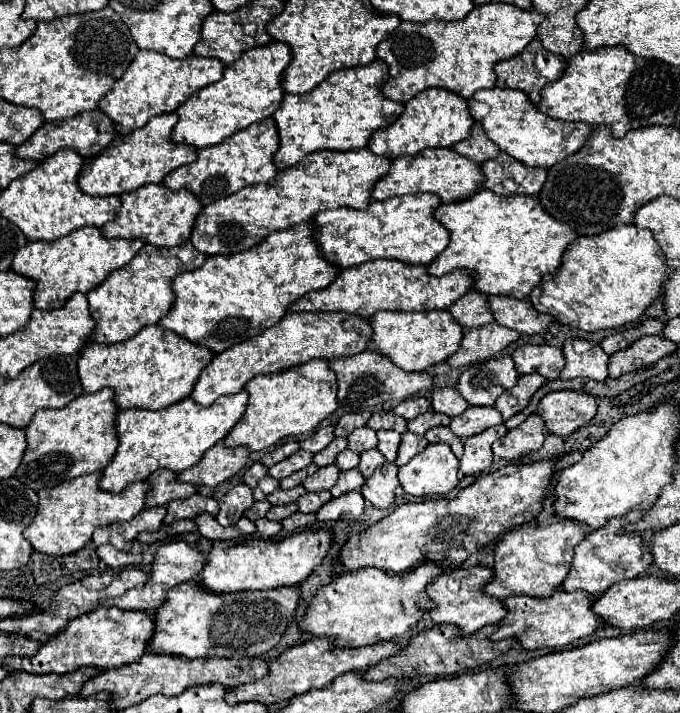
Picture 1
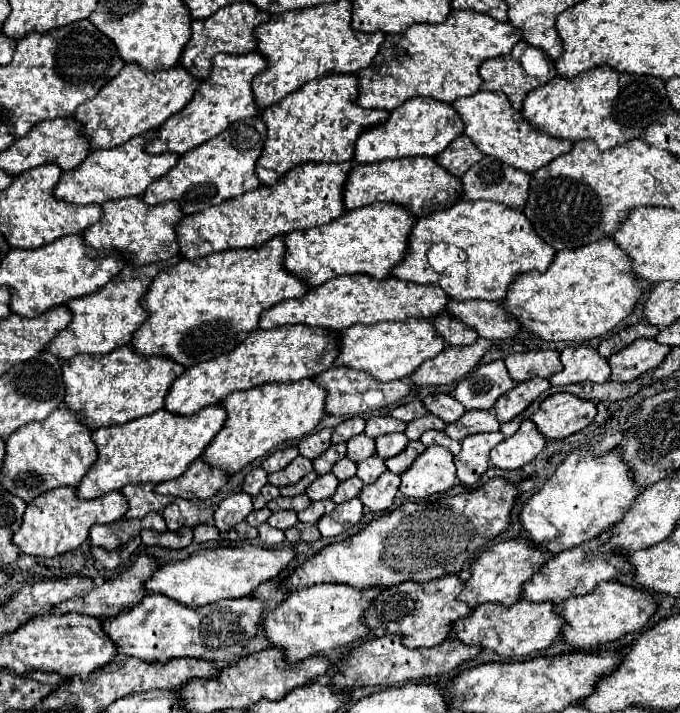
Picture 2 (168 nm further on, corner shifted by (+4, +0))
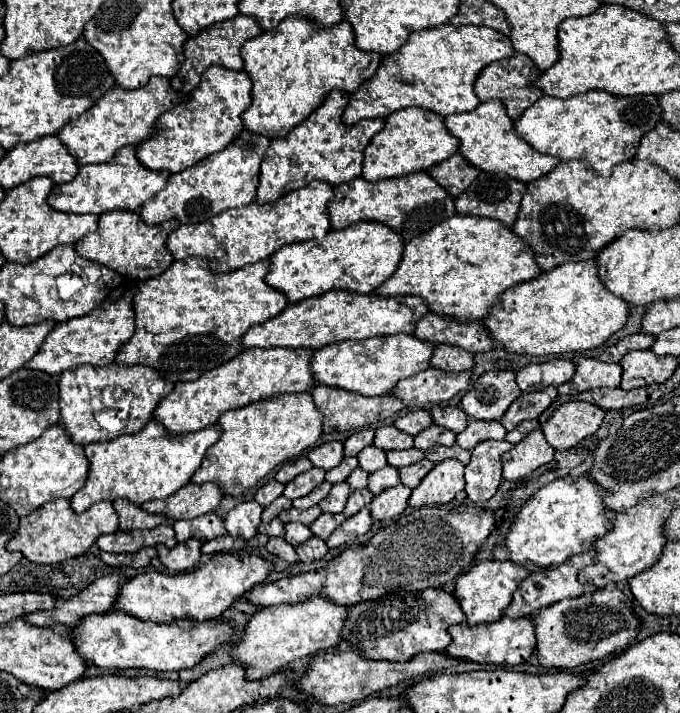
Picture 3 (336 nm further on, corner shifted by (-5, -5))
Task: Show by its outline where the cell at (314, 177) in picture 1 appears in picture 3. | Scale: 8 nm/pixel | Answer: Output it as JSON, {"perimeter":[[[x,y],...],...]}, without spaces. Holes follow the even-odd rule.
{"perimeter":[[[311,181],[303,189],[295,189],[279,197],[273,205],[249,203],[245,207],[229,209],[221,215],[215,215],[209,221],[195,225],[179,225],[167,239],[167,249],[173,259],[185,257],[203,257],[209,261],[209,269],[217,271],[235,271],[239,267],[263,261],[271,257],[279,247],[289,243],[301,243],[311,239],[321,239],[329,229],[327,203],[333,197],[333,187],[323,181]]]}

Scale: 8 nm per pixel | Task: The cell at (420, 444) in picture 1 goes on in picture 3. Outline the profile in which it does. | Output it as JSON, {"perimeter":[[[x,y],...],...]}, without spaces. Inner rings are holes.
{"perimeter":[[[423,459],[423,461],[415,463],[415,465],[403,467],[403,469],[399,469],[401,483],[405,487],[409,487],[409,489],[415,489],[421,483],[421,479],[427,475],[427,471],[431,471],[431,469],[433,469],[433,463],[429,459]]]}

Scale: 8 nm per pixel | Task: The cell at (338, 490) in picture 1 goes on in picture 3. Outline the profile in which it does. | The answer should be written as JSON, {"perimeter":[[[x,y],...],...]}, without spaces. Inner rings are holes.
{"perimeter":[[[369,489],[353,491],[353,493],[349,495],[349,501],[347,501],[345,509],[343,509],[343,515],[345,515],[345,517],[353,517],[353,515],[359,513],[363,507],[367,507],[367,505],[371,503],[371,499],[373,499],[373,495],[371,495]]]}

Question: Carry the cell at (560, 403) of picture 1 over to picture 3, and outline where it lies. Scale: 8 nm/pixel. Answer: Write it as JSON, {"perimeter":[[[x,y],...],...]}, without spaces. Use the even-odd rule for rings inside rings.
{"perimeter":[[[583,401],[561,405],[543,425],[543,435],[553,449],[571,449],[585,437],[593,435],[603,423],[603,409]]]}

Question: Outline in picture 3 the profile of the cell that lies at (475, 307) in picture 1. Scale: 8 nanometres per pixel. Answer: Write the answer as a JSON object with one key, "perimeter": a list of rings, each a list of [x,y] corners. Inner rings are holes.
{"perimeter":[[[439,345],[431,355],[431,367],[445,373],[461,373],[473,367],[473,355],[453,345]]]}

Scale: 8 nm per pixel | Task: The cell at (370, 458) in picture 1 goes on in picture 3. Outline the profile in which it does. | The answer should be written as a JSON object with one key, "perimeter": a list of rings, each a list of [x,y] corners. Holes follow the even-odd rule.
{"perimeter":[[[385,465],[383,469],[379,469],[379,471],[375,471],[375,473],[369,475],[369,485],[367,485],[367,489],[369,489],[373,495],[377,495],[377,493],[381,493],[381,491],[385,491],[385,489],[389,489],[389,487],[399,485],[399,483],[401,483],[399,471],[393,469],[391,465]]]}

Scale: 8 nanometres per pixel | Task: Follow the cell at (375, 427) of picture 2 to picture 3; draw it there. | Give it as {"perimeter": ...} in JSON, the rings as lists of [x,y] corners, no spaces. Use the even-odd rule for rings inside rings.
{"perimeter":[[[379,427],[375,433],[375,447],[383,451],[393,451],[393,449],[411,449],[413,447],[413,437],[391,427]]]}

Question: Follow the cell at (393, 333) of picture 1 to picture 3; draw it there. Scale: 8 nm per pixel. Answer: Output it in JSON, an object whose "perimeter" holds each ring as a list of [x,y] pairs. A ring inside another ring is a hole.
{"perimeter":[[[387,335],[367,341],[341,341],[313,353],[311,375],[317,385],[337,387],[365,397],[387,395],[397,385],[397,381],[423,371],[429,365],[433,349],[433,345],[423,343],[411,335]]]}

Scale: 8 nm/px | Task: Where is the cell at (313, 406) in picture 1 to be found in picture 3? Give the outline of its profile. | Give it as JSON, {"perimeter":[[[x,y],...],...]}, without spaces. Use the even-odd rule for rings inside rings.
{"perimeter":[[[311,393],[281,395],[275,399],[259,401],[255,405],[247,405],[243,409],[227,411],[215,423],[221,427],[223,435],[213,447],[207,449],[201,467],[191,477],[191,483],[215,483],[223,495],[245,495],[267,473],[311,449],[321,437],[321,423],[323,415],[315,407]]]}

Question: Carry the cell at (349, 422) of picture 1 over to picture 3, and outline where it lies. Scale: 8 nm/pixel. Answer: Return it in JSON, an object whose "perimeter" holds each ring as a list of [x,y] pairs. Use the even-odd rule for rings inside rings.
{"perimeter":[[[363,429],[363,431],[355,431],[351,437],[347,437],[345,441],[345,457],[355,457],[363,447],[373,445],[373,437],[375,431],[373,429]]]}

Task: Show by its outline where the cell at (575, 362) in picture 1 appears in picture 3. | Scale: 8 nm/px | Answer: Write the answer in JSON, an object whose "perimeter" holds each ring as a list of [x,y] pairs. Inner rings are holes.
{"perimeter":[[[577,355],[573,357],[575,377],[557,387],[559,395],[575,395],[599,387],[619,387],[621,381],[621,365],[617,363],[601,363],[591,357]]]}

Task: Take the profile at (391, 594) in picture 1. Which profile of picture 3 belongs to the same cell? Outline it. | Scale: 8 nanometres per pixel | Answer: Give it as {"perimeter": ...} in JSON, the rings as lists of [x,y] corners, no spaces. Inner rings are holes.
{"perimeter":[[[313,597],[297,605],[275,605],[259,609],[247,623],[241,639],[233,645],[231,657],[245,667],[245,677],[249,681],[263,679],[271,673],[283,671],[283,667],[291,661],[335,647],[339,643],[345,617],[347,609],[331,603],[325,597]]]}

